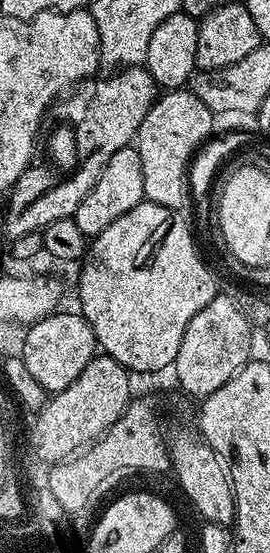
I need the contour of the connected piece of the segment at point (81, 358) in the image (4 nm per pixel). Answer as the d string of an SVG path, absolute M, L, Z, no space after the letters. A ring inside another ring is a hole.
M77 312L48 314L43 320L28 327L25 334L26 342L23 344L21 358L26 362L28 371L35 376L35 380L48 392L67 388L67 384L77 379L79 372L87 368L87 364L99 350L91 324L87 324L87 320Z

